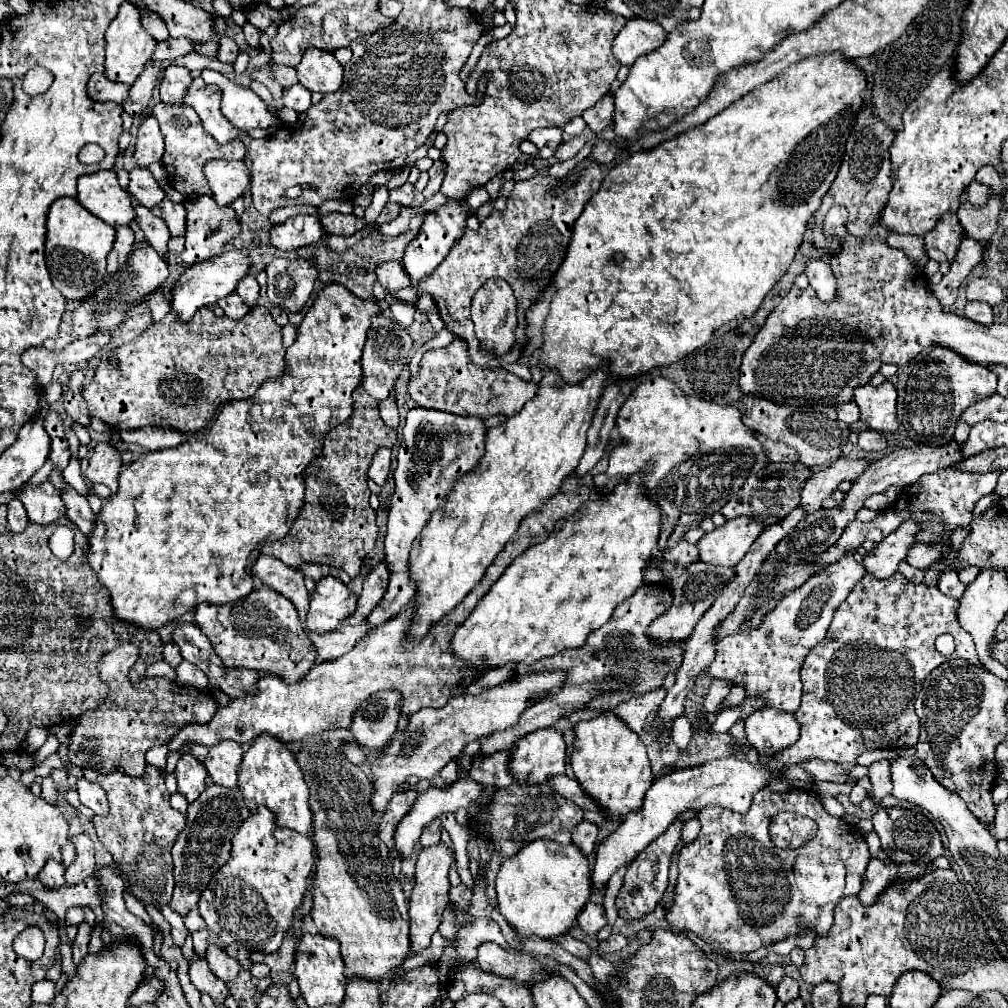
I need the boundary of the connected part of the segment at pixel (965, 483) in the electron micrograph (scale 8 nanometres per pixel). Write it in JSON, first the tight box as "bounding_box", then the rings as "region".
{"bounding_box":[814,468,1002,566],"region":[[[946,468],[946,470],[940,470],[940,472],[924,474],[922,478],[918,478],[916,484],[906,486],[900,492],[898,500],[890,508],[882,510],[878,514],[878,518],[874,518],[872,522],[860,522],[860,520],[850,522],[850,526],[846,528],[846,532],[842,534],[842,538],[834,546],[830,546],[826,552],[822,552],[820,556],[816,556],[814,560],[818,564],[824,564],[824,566],[834,564],[844,554],[850,554],[854,548],[862,546],[862,542],[866,542],[866,540],[880,542],[882,538],[886,538],[890,532],[894,532],[908,518],[914,520],[914,522],[918,522],[918,538],[916,538],[916,542],[922,542],[922,544],[940,544],[944,532],[952,534],[956,528],[966,528],[972,522],[972,510],[974,510],[976,502],[982,496],[994,492],[1000,474],[1002,474],[1000,470],[998,472],[992,470],[992,472],[986,472],[986,474],[970,474],[970,472],[954,470],[954,468]]]}

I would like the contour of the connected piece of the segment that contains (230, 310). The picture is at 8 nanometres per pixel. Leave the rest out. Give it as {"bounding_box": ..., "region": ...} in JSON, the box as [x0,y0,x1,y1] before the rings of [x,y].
{"bounding_box":[218,292,250,320],"region":[[[232,292],[232,294],[226,296],[226,298],[222,298],[218,304],[222,306],[224,314],[226,314],[228,318],[232,318],[232,320],[240,320],[240,318],[250,310],[236,292]]]}

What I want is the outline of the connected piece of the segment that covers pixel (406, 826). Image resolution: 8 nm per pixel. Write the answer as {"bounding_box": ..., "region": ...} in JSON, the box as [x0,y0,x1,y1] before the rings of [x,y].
{"bounding_box":[394,778,486,856],"region":[[[462,778],[458,782],[454,782],[448,788],[428,788],[426,792],[418,794],[412,810],[400,820],[396,832],[394,832],[394,840],[396,840],[396,852],[400,852],[400,856],[410,856],[414,844],[418,844],[422,828],[432,822],[434,818],[438,818],[444,812],[454,812],[456,808],[468,808],[472,802],[476,802],[480,798],[480,794],[484,792],[486,786],[480,786],[480,782],[474,782],[472,778]]]}

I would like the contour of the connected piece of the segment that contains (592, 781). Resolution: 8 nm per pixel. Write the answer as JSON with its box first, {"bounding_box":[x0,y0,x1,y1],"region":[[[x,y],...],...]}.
{"bounding_box":[572,712,652,822],"region":[[[604,712],[588,722],[578,722],[574,732],[576,742],[572,752],[572,770],[582,790],[612,822],[620,822],[628,812],[640,810],[644,794],[652,782],[652,772],[646,748],[638,734],[628,730],[628,726],[612,712]]]}

